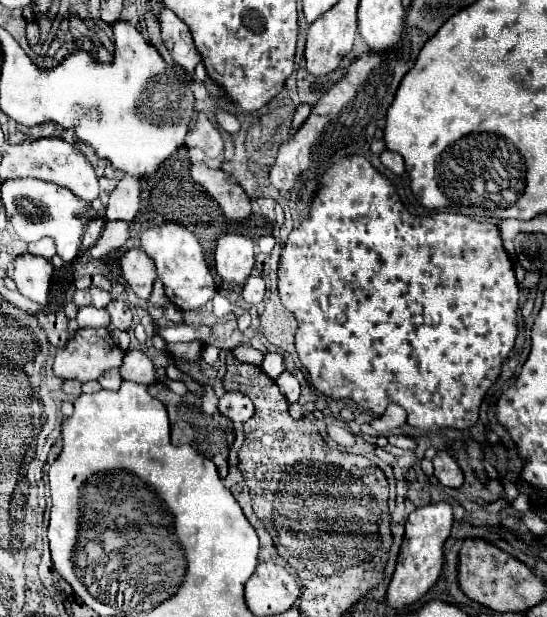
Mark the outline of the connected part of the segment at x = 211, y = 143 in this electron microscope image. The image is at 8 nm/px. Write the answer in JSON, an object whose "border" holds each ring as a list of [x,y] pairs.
{"border":[[[201,113],[197,127],[193,131],[189,131],[189,135],[185,139],[185,146],[200,147],[209,159],[215,159],[223,153],[223,137],[221,137],[219,129],[213,127],[209,117]]]}

